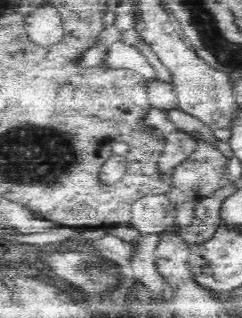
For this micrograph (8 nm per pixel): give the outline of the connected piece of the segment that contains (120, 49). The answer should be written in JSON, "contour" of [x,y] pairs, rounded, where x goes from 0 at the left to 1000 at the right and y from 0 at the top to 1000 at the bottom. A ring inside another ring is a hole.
{"contour":[[[504,126],[467,135],[434,195],[459,211],[550,217],[616,258],[657,255],[645,217],[620,201],[599,173],[566,151],[521,142]]]}

